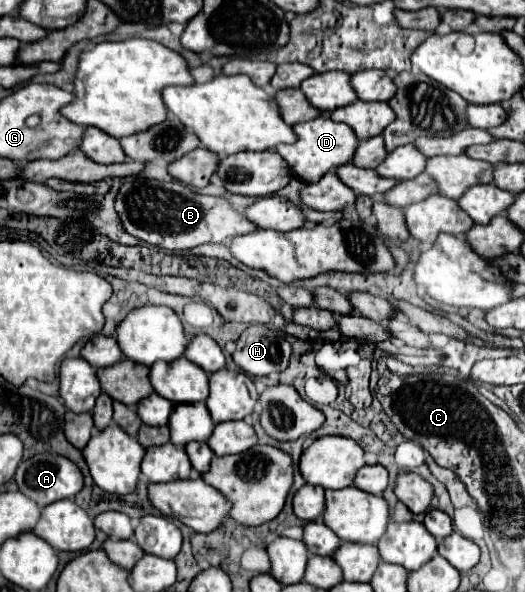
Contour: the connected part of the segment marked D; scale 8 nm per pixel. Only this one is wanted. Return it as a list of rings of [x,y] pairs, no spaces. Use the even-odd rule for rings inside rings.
[[[319,116],[309,122],[293,124],[293,132],[297,140],[293,144],[279,144],[275,152],[287,160],[293,174],[303,182],[317,182],[325,172],[347,164],[351,160],[351,154],[355,152],[355,146],[359,144],[357,136],[347,124],[333,122],[329,116]]]

